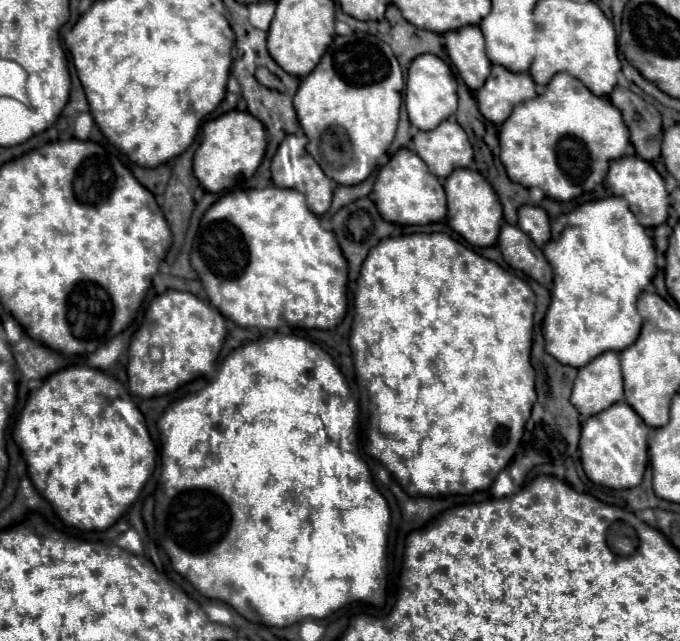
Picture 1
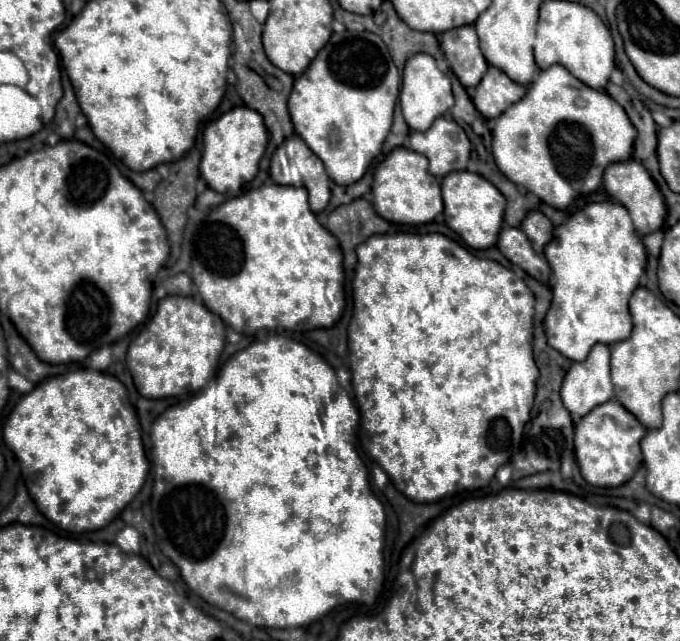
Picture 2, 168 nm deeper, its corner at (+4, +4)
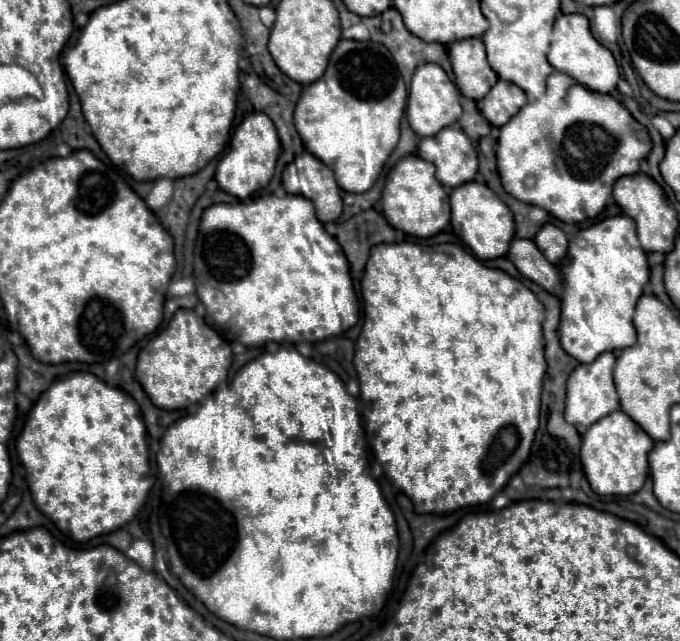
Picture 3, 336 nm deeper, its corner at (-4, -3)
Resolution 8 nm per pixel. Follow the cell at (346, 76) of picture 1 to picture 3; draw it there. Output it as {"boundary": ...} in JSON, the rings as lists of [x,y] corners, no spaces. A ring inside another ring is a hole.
{"boundary":[[[342,39],[330,55],[326,73],[302,91],[294,109],[294,125],[306,149],[332,167],[340,189],[364,193],[374,185],[398,143],[406,97],[404,79],[382,43]]]}

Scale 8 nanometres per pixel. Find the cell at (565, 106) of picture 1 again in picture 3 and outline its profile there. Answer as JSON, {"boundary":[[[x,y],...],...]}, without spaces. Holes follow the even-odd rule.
{"boundary":[[[554,71],[548,77],[544,97],[526,103],[504,127],[500,127],[497,145],[497,170],[500,171],[504,189],[524,203],[546,209],[550,215],[554,215],[556,219],[560,219],[564,223],[582,223],[582,221],[594,219],[604,209],[608,197],[612,195],[614,181],[622,175],[638,173],[640,161],[652,149],[652,141],[648,139],[646,129],[630,115],[630,111],[622,103],[618,103],[612,95],[602,95],[602,93],[586,89],[584,85],[576,83],[570,75],[560,73],[560,71]],[[576,123],[600,125],[602,133],[608,131],[608,137],[614,135],[618,139],[618,147],[616,147],[614,155],[610,157],[610,161],[606,163],[606,167],[600,167],[600,151],[596,151],[598,155],[594,155],[594,171],[578,171],[578,147],[564,147],[564,143],[562,143],[570,125],[576,125]]]}

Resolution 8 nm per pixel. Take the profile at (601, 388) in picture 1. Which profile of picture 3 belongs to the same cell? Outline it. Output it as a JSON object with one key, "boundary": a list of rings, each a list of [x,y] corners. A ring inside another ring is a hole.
{"boundary":[[[606,351],[604,355],[598,355],[592,363],[588,365],[578,365],[572,375],[568,377],[568,393],[566,393],[566,411],[564,417],[568,419],[568,423],[576,425],[576,427],[590,427],[592,423],[596,423],[598,419],[602,419],[604,415],[616,411],[620,407],[620,395],[614,383],[614,369],[616,369],[616,361],[618,361],[618,353]]]}

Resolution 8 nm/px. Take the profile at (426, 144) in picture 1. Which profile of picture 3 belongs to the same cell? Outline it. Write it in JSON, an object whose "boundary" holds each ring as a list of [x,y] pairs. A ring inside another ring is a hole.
{"boundary":[[[446,127],[418,145],[418,155],[436,165],[436,177],[446,187],[472,181],[478,171],[478,155],[468,135],[458,127]]]}

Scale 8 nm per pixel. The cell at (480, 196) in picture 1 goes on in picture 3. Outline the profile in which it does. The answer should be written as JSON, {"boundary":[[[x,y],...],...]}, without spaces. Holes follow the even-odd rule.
{"boundary":[[[468,181],[454,187],[450,193],[452,205],[452,229],[472,249],[478,259],[496,259],[506,255],[514,237],[514,217],[506,203],[484,183]]]}

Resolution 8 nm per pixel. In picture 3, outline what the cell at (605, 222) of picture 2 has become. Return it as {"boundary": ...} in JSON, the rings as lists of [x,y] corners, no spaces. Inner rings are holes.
{"boundary":[[[616,215],[580,229],[566,257],[558,263],[564,291],[558,335],[562,349],[580,363],[592,363],[604,351],[618,351],[636,343],[632,315],[636,301],[650,277],[646,251],[636,237],[636,223],[628,215]]]}

